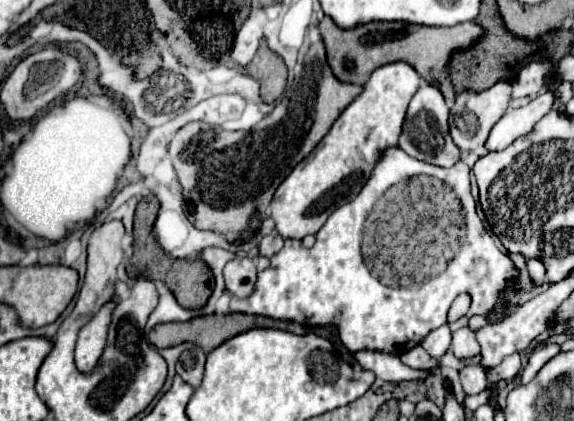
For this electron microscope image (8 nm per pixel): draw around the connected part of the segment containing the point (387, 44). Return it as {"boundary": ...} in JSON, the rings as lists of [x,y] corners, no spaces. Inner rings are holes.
{"boundary":[[[330,17],[320,21],[320,35],[326,47],[326,57],[332,73],[342,83],[364,85],[370,73],[376,67],[404,61],[410,63],[422,79],[430,85],[444,85],[448,83],[446,63],[454,49],[464,49],[472,45],[480,35],[482,27],[476,23],[460,23],[456,27],[424,27],[424,25],[410,25],[410,23],[366,23],[356,29],[340,29],[334,25]],[[402,57],[402,59],[398,59]]]}

